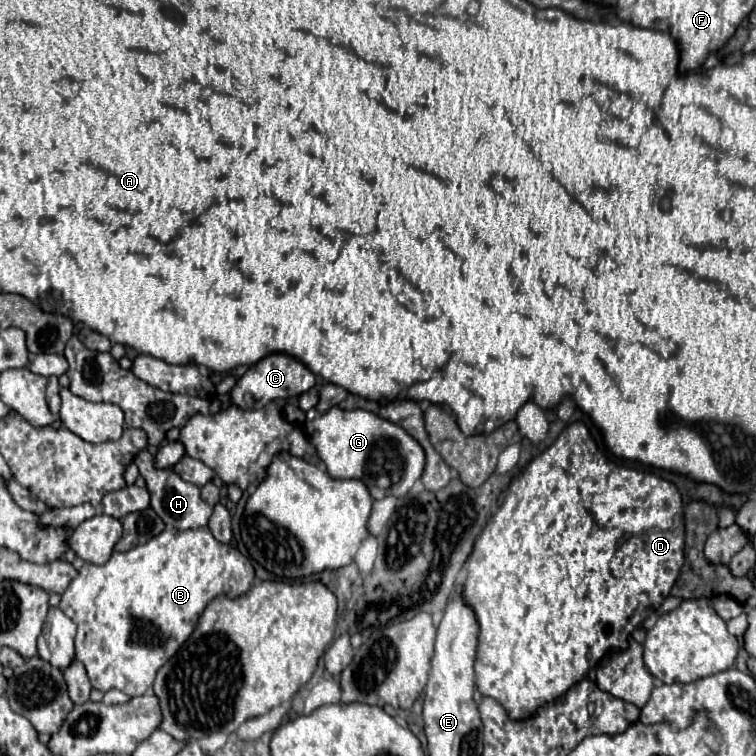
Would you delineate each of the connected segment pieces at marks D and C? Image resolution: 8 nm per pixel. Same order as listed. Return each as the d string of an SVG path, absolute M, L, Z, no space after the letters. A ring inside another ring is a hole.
M583 423L569 425L557 441L545 449L539 457L535 457L521 475L517 475L509 489L505 491L505 497L497 509L497 513L489 519L483 533L477 537L473 545L473 553L467 561L467 579L463 585L463 601L475 611L477 623L479 623L479 645L477 645L476 660L474 664L475 681L477 691L485 697L493 697L507 709L507 715L511 719L523 719L533 717L535 709L539 705L547 705L547 701L555 701L555 697L561 697L583 681L583 677L589 677L591 669L599 667L599 661L607 653L617 653L627 649L629 637L635 629L641 627L641 623L661 607L661 603L669 597L671 587L675 585L679 571L683 567L683 541L685 541L685 523L683 523L683 503L677 487L669 481L659 479L653 473L643 473L631 467L621 465L615 459L609 459L605 453L599 451L595 441L591 439L587 427Z
M275 353L275 355L269 355L269 357L261 359L257 365L249 367L249 371L233 387L231 401L239 409L261 409L275 399L299 397L301 393L313 390L311 389L313 385L315 385L315 375L303 363L299 363L297 359L293 359L289 355Z

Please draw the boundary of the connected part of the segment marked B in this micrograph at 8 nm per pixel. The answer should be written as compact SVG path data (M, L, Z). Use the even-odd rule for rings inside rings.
M207 527L189 531L165 529L145 545L137 545L125 553L115 551L105 565L85 561L79 567L79 575L61 595L59 609L77 625L75 657L85 665L91 687L101 693L119 689L131 697L145 695L153 685L157 669L165 665L193 633L205 605L219 595L231 595L231 599L241 597L251 587L253 573L249 559L235 547L219 543Z

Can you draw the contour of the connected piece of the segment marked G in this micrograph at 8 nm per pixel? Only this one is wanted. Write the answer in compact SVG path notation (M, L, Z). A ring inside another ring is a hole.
M333 407L319 419L307 421L305 431L315 431L311 443L327 465L327 473L335 479L361 479L367 483L373 499L383 499L387 495L403 497L423 475L425 453L421 445L403 427L371 411L343 411Z

